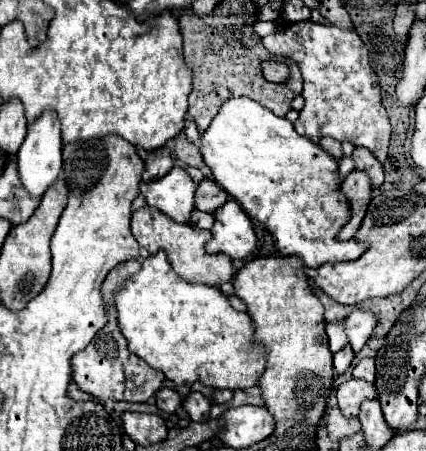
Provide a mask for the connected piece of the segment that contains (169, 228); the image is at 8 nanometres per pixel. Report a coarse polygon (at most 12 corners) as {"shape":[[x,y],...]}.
{"shape":[[158,208],[132,212],[132,234],[150,254],[164,250],[190,284],[234,276],[224,254],[206,254],[210,230],[178,224]]}

